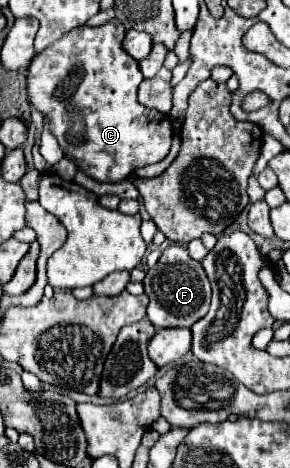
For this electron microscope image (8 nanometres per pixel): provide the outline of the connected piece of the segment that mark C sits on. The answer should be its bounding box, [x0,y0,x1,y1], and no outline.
[28,20,172,182]

